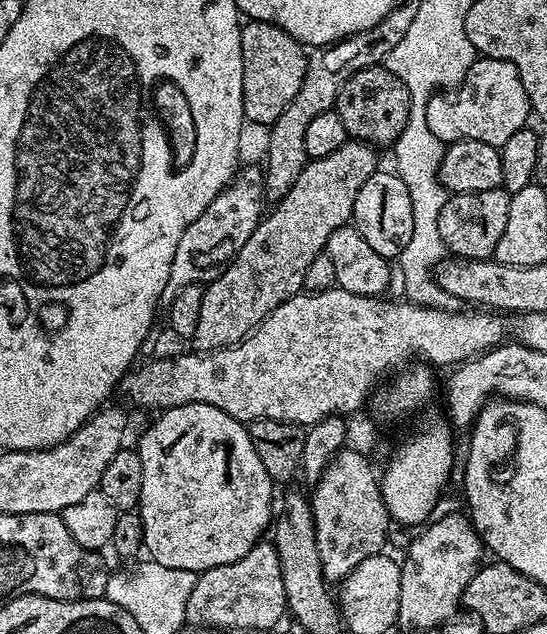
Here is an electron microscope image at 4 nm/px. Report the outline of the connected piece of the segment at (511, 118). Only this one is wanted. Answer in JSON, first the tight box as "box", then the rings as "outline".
{"box":[427,56,531,149],"outline":[[[488,56],[475,59],[473,66],[465,74],[462,84],[451,91],[436,92],[427,104],[429,130],[433,130],[433,134],[437,134],[437,138],[447,146],[456,144],[458,140],[476,140],[502,149],[503,144],[509,142],[513,134],[517,134],[517,130],[524,128],[528,123],[527,116],[531,115],[531,103],[525,94],[521,74],[517,74],[517,66],[513,66],[513,62],[505,62]]]}

